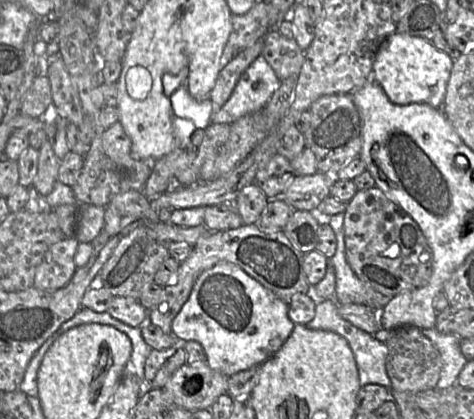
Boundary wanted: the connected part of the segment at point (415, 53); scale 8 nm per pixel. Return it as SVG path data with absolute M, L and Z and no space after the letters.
M396 31L380 45L375 55L372 80L381 86L393 104L408 105L411 103L420 103L443 111L447 84L453 64L454 60L448 54L438 50L431 41Z

